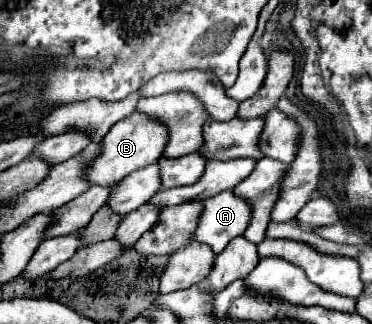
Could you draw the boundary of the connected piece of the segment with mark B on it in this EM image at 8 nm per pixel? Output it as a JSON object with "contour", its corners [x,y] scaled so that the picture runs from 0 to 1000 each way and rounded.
{"contour":[[[358,349],[352,361],[336,361],[331,373],[315,373],[298,404],[277,423],[277,472],[245,503],[239,552],[255,571],[298,571],[341,546],[347,534],[395,515],[417,503],[438,478],[438,448],[449,441],[449,398],[427,386],[427,373],[406,373],[406,361],[390,361],[390,349]]]}

